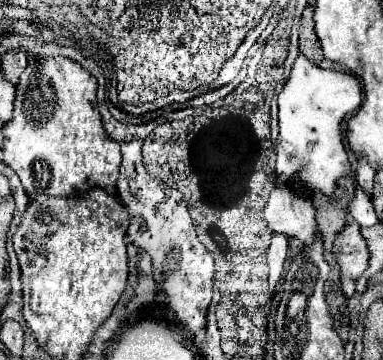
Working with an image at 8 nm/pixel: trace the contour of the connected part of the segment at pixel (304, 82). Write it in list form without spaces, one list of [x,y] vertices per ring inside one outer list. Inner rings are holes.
[[[299,55],[291,77],[279,93],[279,137],[277,137],[277,181],[291,185],[303,185],[319,189],[325,195],[333,195],[337,181],[351,173],[347,151],[341,135],[341,121],[349,111],[357,111],[361,105],[359,81],[341,71],[321,69],[313,65],[305,55]]]

